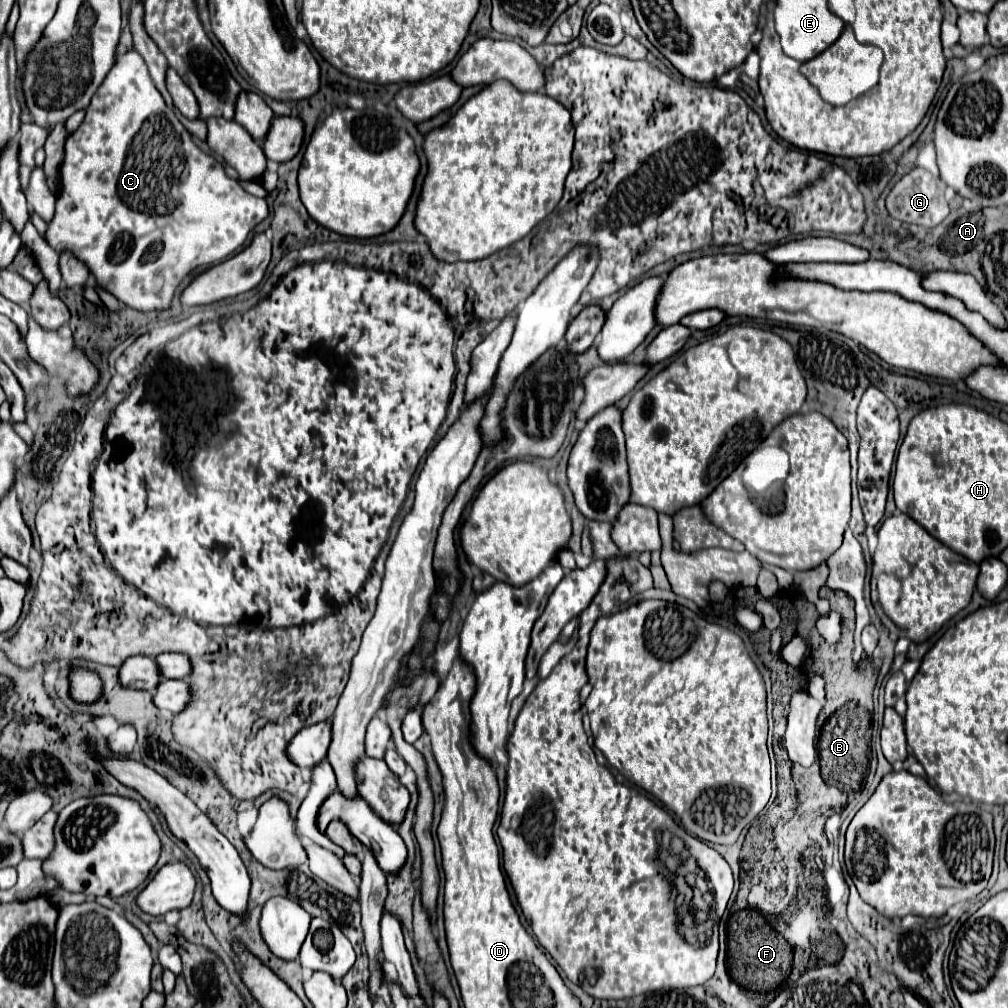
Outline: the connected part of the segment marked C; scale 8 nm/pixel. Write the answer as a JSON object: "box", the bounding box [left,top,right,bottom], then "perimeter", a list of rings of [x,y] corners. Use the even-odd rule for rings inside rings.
{"box":[47,50,267,310],"perimeter":[[[129,50],[127,54],[123,54],[121,58],[117,58],[115,66],[111,68],[111,74],[107,74],[103,86],[99,86],[99,90],[95,92],[95,98],[91,98],[91,104],[87,108],[85,120],[81,122],[81,126],[67,138],[65,142],[65,160],[61,164],[61,192],[57,198],[57,208],[55,208],[55,216],[49,222],[47,228],[47,242],[51,248],[55,248],[57,252],[61,250],[71,250],[77,258],[81,258],[83,262],[87,262],[91,274],[97,278],[99,286],[103,286],[105,290],[109,290],[119,302],[135,308],[135,310],[161,310],[161,308],[169,308],[169,302],[173,296],[179,294],[181,286],[199,270],[199,268],[207,268],[213,264],[219,264],[223,260],[227,260],[231,254],[239,252],[249,234],[253,232],[253,228],[267,216],[267,204],[263,198],[251,196],[247,194],[237,180],[229,178],[227,172],[223,170],[223,166],[209,154],[201,152],[193,142],[191,142],[191,134],[183,128],[183,124],[175,118],[173,110],[165,104],[163,96],[159,94],[159,90],[155,88],[155,84],[151,82],[151,76],[147,74],[147,64],[143,62],[143,58],[139,58],[139,54],[135,50]],[[161,280],[161,288],[155,288],[155,282]]]}

